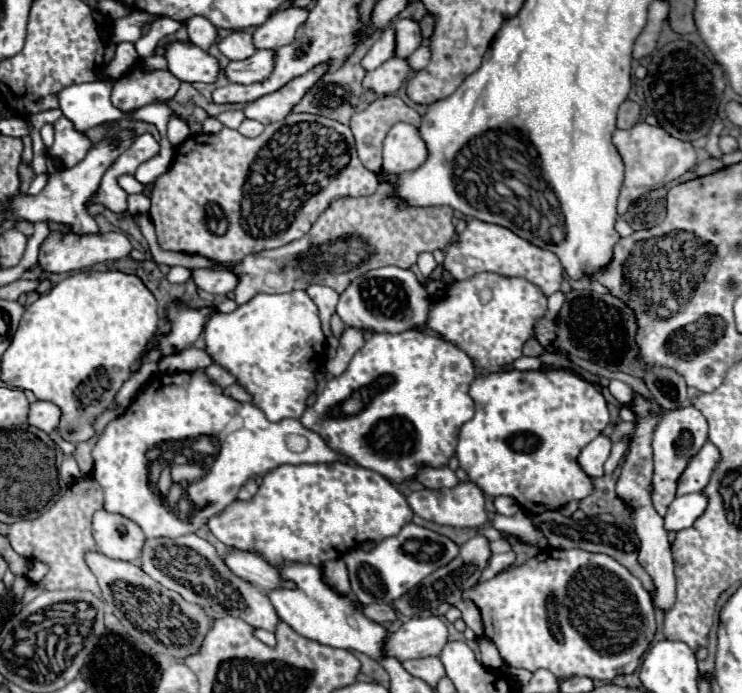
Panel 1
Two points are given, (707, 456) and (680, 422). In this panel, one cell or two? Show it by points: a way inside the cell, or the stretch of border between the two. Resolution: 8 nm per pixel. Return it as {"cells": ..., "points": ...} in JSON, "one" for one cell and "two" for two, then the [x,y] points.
{"cells":"two","points":[[677,496],[678,477],[684,472],[688,461],[700,451],[708,440]]}

